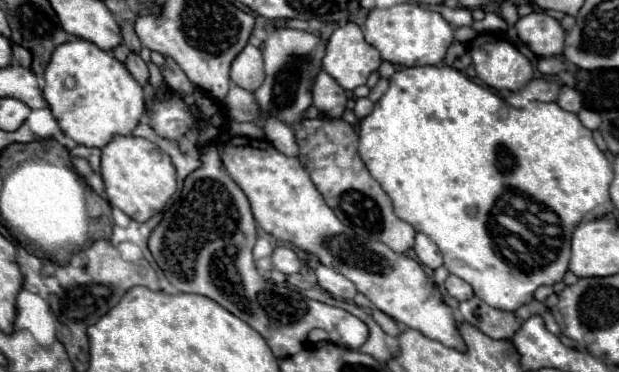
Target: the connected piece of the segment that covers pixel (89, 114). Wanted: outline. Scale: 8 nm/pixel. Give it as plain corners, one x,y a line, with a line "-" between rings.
85,39
67,41
53,51
45,69
43,97
61,131
85,147
101,149
113,135
131,135
145,113
143,89
127,67
111,51
103,51

